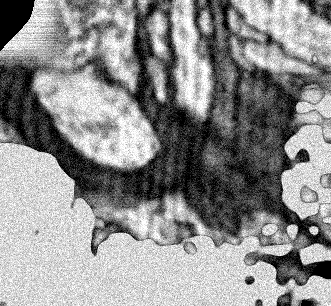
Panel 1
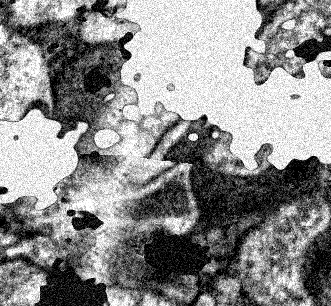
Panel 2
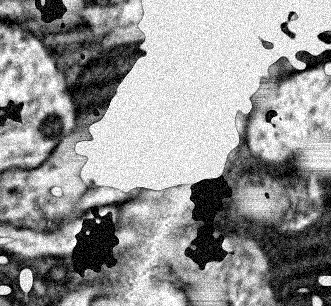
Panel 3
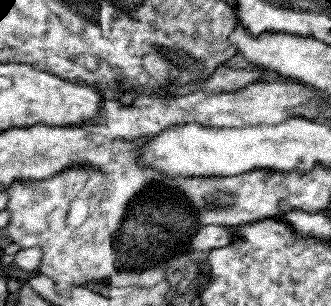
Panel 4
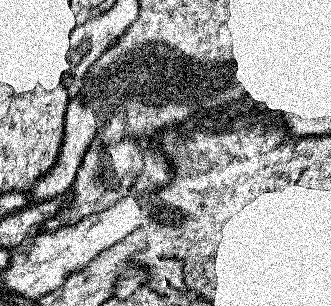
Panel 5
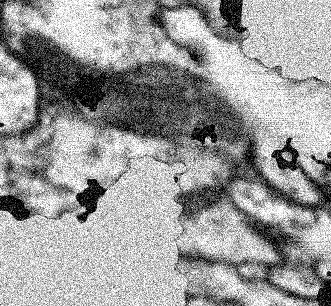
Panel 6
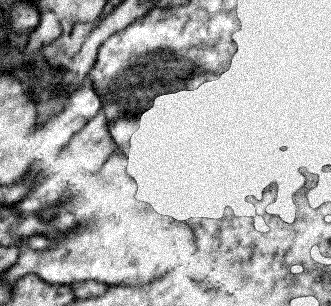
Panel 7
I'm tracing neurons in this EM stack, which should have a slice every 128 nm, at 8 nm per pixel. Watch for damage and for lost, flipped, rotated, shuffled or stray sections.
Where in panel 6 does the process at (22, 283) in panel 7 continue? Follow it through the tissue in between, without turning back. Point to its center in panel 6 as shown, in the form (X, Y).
(297, 276)

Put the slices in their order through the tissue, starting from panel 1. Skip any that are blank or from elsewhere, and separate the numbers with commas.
1, 2, 3, 4, 5, 6, 7

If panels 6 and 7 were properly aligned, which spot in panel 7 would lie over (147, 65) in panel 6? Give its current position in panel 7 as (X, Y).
(170, 40)

